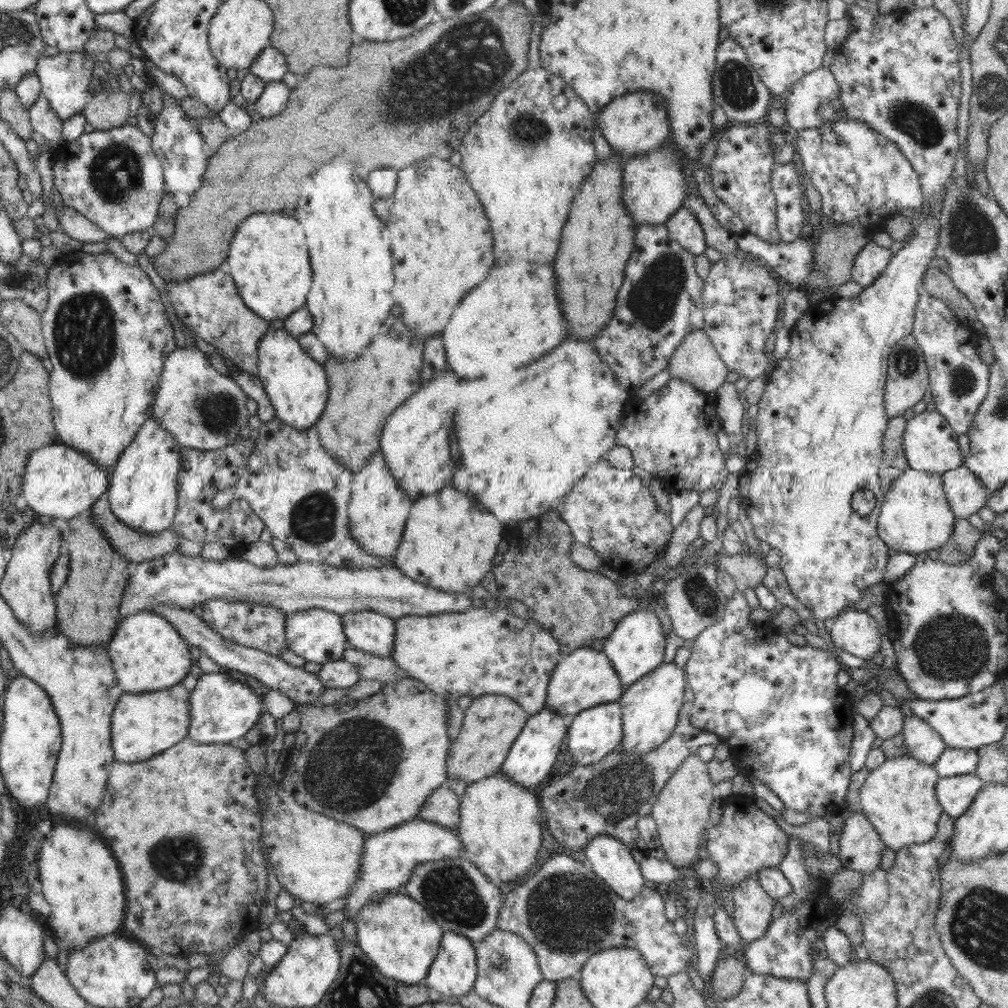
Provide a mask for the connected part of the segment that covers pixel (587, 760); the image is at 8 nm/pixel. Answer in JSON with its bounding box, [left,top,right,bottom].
[567,702,623,765]

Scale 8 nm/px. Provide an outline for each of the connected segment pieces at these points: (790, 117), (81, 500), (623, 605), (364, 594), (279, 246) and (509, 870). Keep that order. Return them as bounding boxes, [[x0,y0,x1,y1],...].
[[783,67,846,131],[20,442,110,520],[492,508,673,656],[119,552,471,618],[224,214,312,322],[456,771,543,884]]

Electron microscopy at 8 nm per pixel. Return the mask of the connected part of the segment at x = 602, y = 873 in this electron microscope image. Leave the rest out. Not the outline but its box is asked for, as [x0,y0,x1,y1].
[584,836,649,900]

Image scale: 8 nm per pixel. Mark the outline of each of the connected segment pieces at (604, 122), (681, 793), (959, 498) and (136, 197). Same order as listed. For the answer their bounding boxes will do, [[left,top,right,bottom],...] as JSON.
[[595,90,671,157],[649,754,715,873],[942,465,988,519],[52,123,167,239]]

